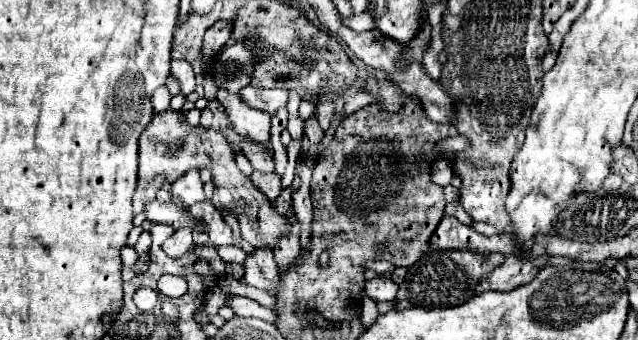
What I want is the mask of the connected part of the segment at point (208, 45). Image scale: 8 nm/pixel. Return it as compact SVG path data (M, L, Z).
M220 19L216 21L204 35L204 45L202 45L202 53L214 53L214 57L218 55L218 49L222 49L222 45L226 45L226 41L232 35L234 29L234 19Z

